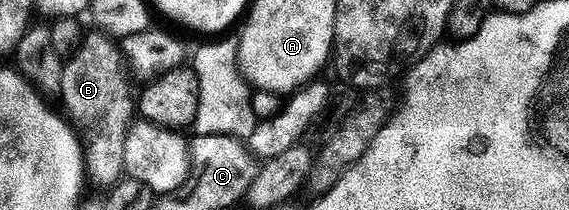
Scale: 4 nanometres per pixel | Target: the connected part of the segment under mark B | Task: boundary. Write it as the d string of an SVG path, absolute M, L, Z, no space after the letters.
M99 31L89 32L80 46L72 52L72 56L64 61L58 100L64 104L63 112L75 129L76 136L80 138L87 184L96 189L104 189L103 191L111 190L124 173L124 134L134 120L134 93L128 90L128 81L130 79L122 64L117 42Z

